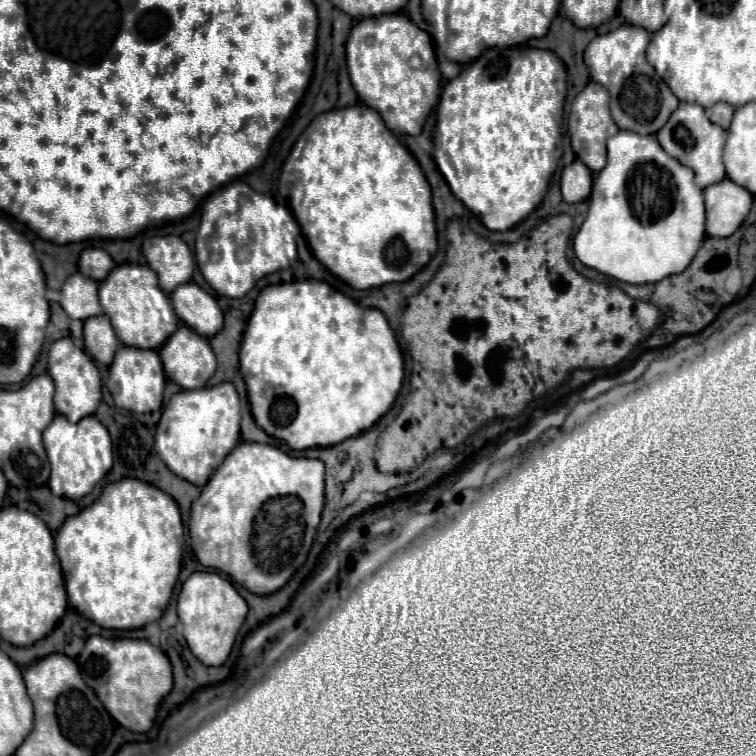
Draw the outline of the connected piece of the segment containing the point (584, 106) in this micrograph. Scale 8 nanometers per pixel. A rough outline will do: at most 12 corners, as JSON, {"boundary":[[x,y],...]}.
{"boundary":[[590,81],[568,115],[572,149],[594,173],[618,133],[608,93]]}

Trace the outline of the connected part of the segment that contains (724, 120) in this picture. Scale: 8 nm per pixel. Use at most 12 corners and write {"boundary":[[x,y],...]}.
{"boundary":[[716,103],[706,109],[710,121],[728,129],[734,107]]}

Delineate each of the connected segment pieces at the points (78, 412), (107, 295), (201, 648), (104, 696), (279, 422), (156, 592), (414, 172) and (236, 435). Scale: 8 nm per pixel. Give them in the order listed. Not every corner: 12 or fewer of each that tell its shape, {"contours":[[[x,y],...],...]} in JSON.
{"contours":[[[70,337],[52,343],[56,413],[72,423],[102,397],[94,361]],[[148,265],[100,283],[116,337],[158,349],[178,329]],[[218,573],[178,595],[184,639],[204,665],[228,659],[246,601]],[[88,637],[76,657],[104,709],[146,733],[172,691],[144,639]],[[268,285],[240,345],[256,425],[332,447],[392,407],[382,311]],[[110,483],[54,541],[68,604],[106,629],[162,617],[180,509]],[[362,103],[298,138],[278,204],[354,289],[438,247],[414,155]],[[220,383],[172,395],[154,439],[198,487],[240,441],[240,401]]]}

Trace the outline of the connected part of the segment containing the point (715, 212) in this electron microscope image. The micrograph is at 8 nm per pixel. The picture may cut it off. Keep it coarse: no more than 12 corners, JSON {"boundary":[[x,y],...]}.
{"boundary":[[730,179],[704,189],[706,233],[730,237],[752,195]]}

